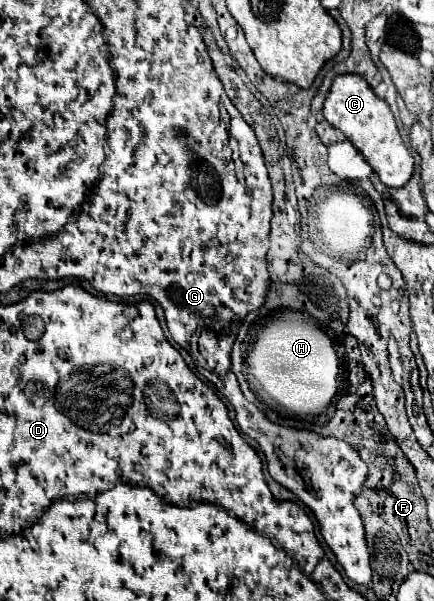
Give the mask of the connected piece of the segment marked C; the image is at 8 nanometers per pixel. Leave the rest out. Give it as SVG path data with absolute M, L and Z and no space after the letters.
M354 74L336 76L324 100L322 112L324 118L334 128L342 130L344 136L364 154L366 162L372 166L372 170L386 186L400 188L410 180L414 172L414 158L398 134L396 120L390 106L372 92L372 88L364 82L364 78Z

